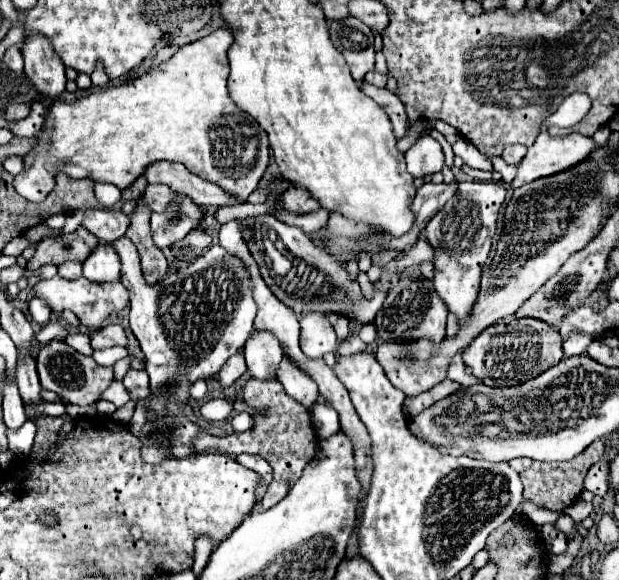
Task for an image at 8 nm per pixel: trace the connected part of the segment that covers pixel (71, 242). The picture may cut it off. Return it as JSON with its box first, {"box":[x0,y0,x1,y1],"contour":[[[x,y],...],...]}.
{"box":[27,228,99,270],"contour":[[[77,228],[73,234],[61,234],[61,236],[51,236],[43,238],[35,246],[33,258],[27,262],[29,270],[37,270],[45,264],[63,264],[65,260],[73,262],[85,262],[87,256],[97,248],[99,240],[91,234],[85,232],[85,228]]]}

